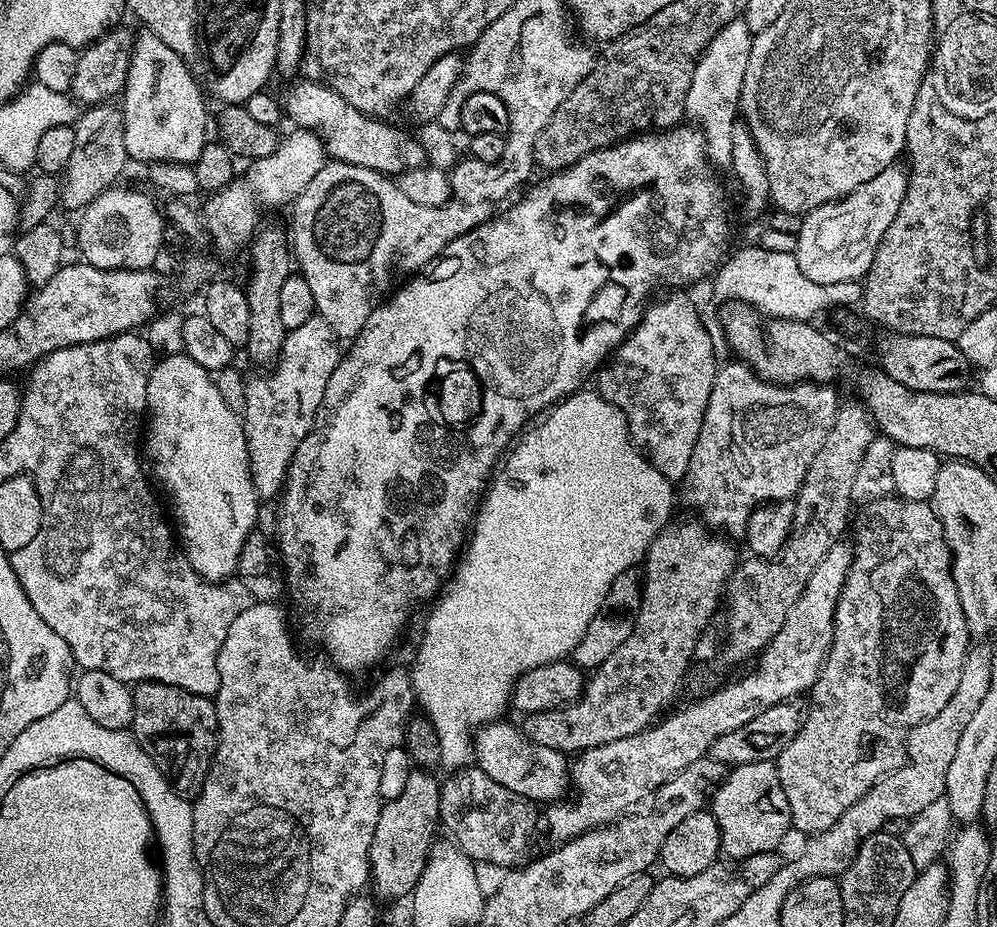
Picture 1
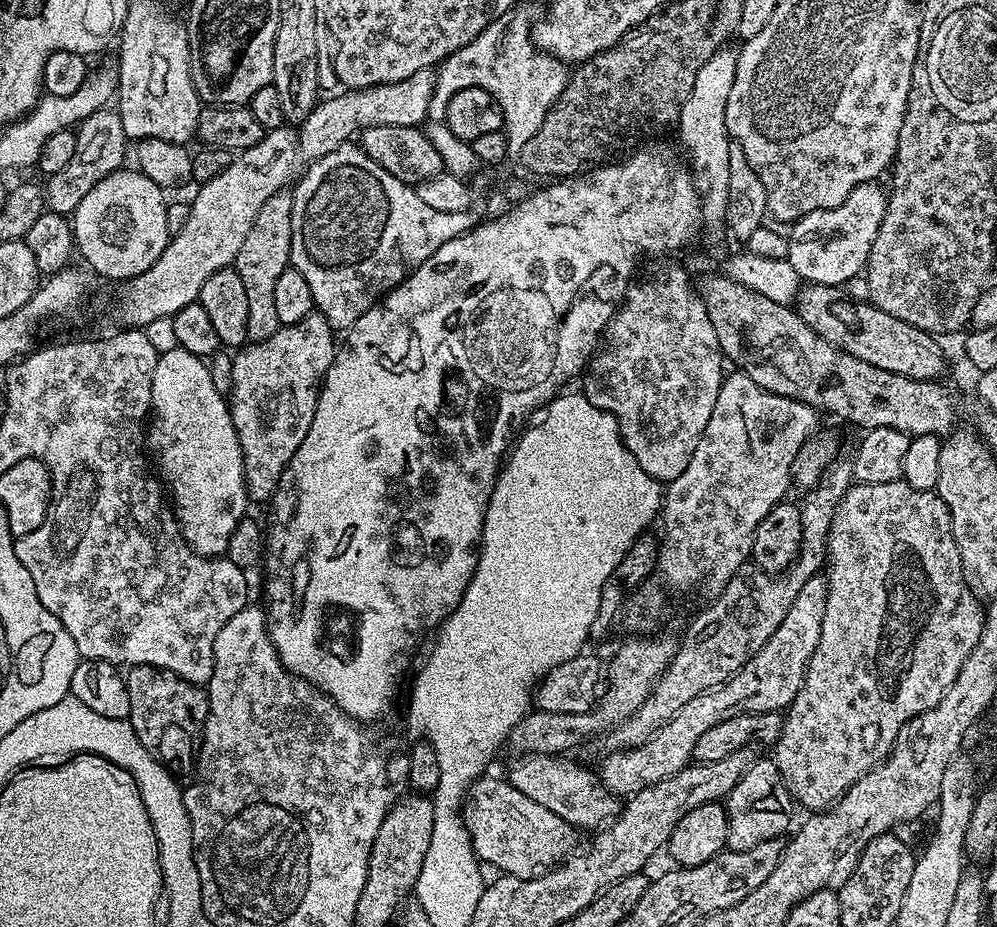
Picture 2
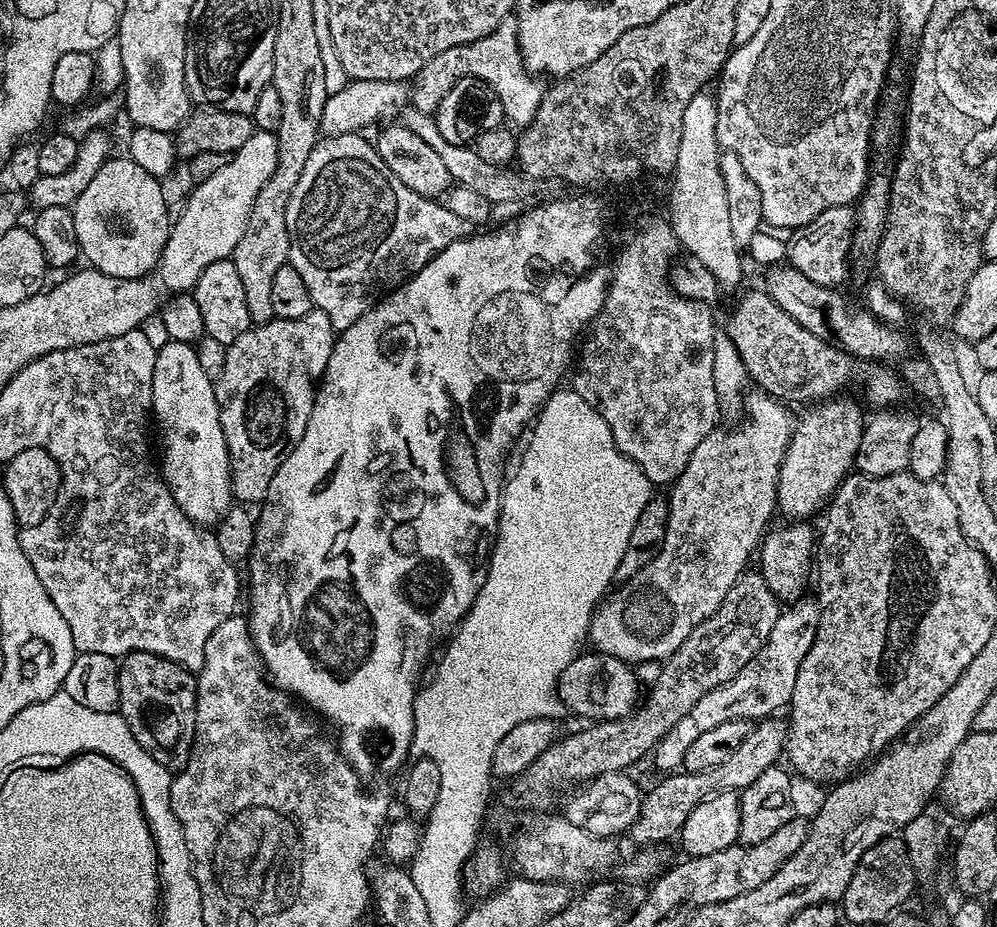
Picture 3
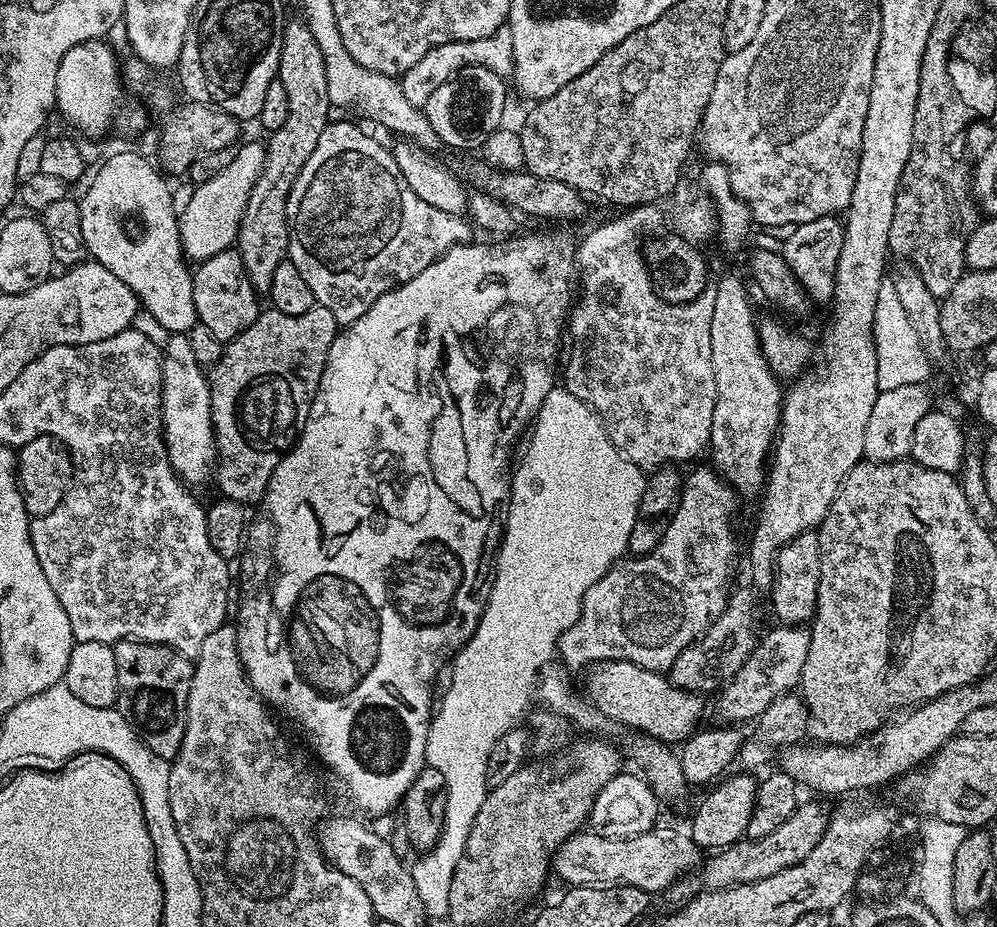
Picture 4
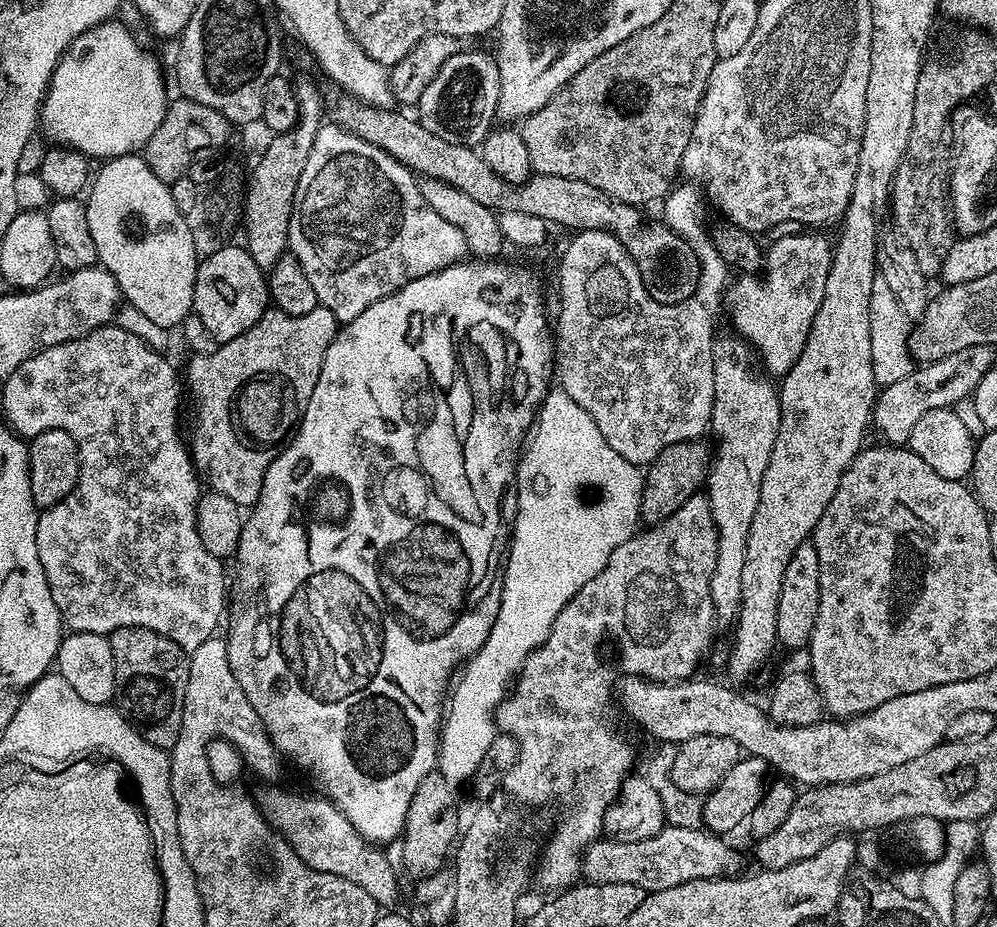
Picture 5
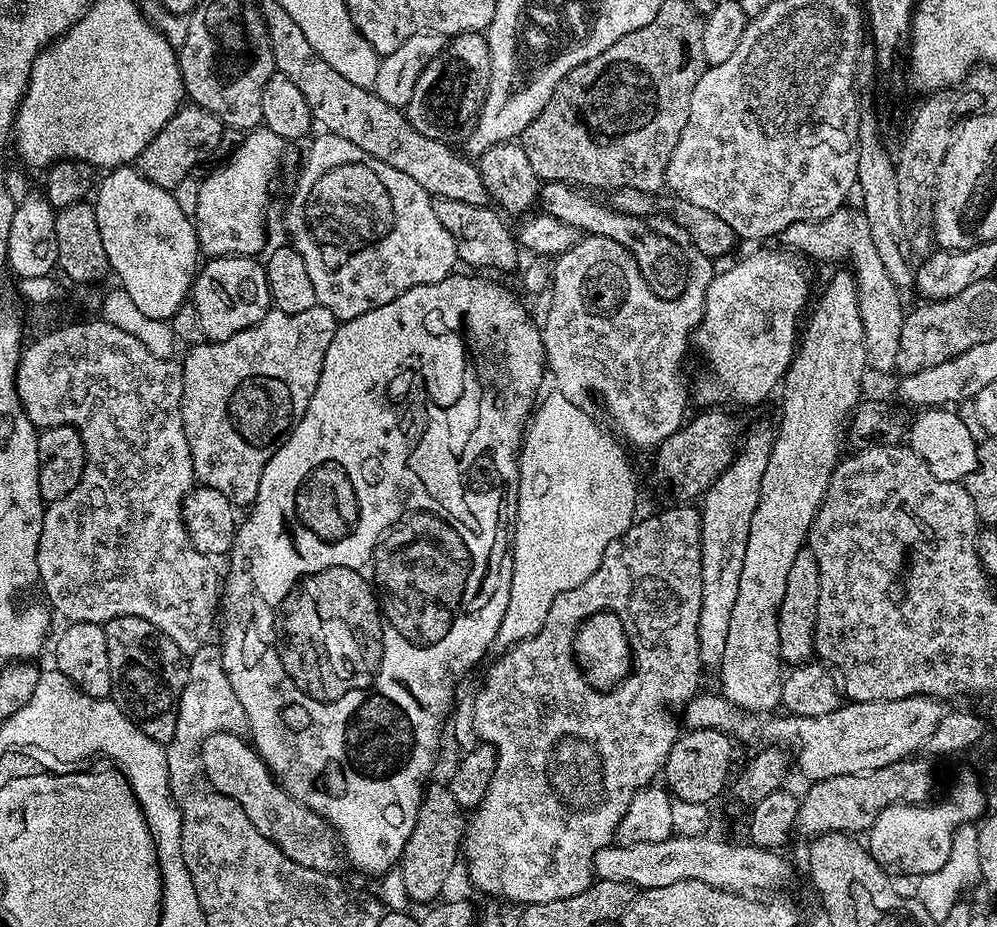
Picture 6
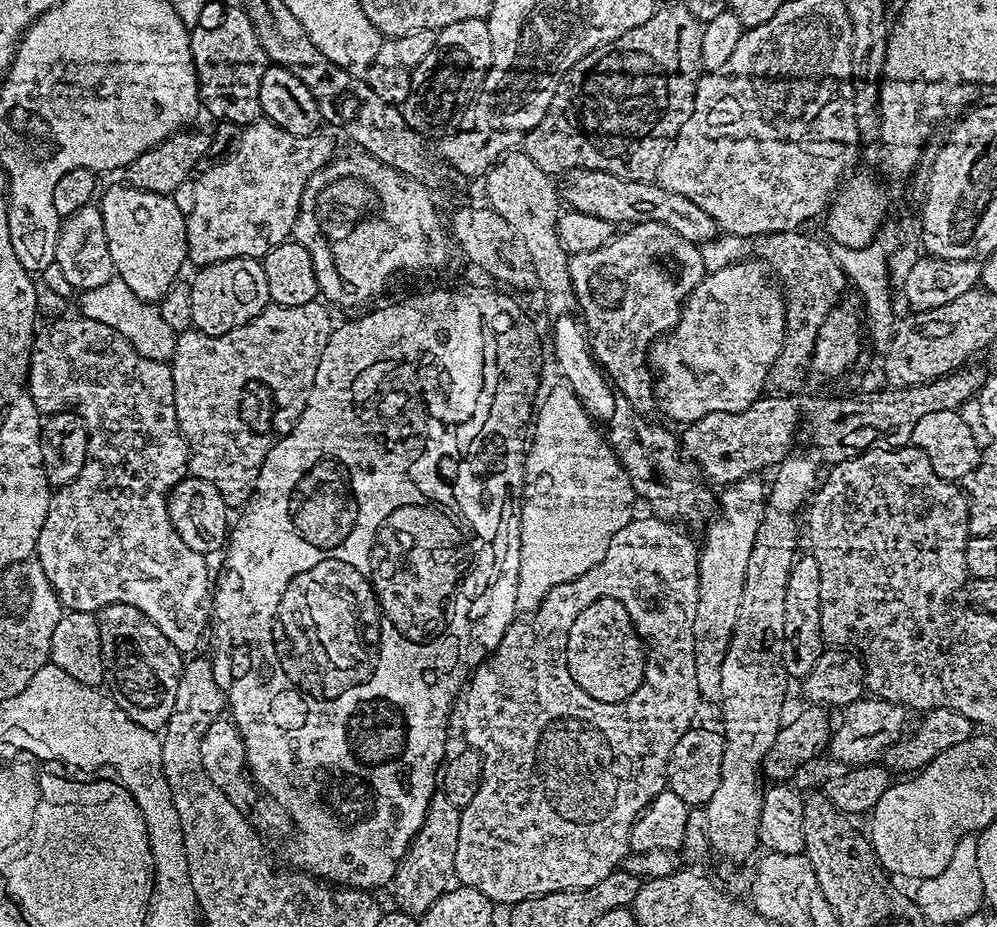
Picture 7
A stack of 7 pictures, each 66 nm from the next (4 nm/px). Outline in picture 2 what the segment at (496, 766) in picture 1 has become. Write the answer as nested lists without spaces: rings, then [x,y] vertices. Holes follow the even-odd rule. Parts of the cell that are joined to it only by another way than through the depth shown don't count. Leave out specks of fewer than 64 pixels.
[[[521,755],[513,762],[512,769],[506,773],[506,779],[515,788],[522,790],[522,794],[526,794],[526,798],[534,798],[534,802],[538,802],[538,806],[546,806],[546,810],[554,810],[554,814],[558,814],[558,818],[562,818],[573,828],[577,830],[599,829],[605,822],[620,815],[621,801],[603,784],[594,782],[593,773],[591,776],[586,769],[579,768],[568,759],[570,758],[565,758],[563,755]]]

